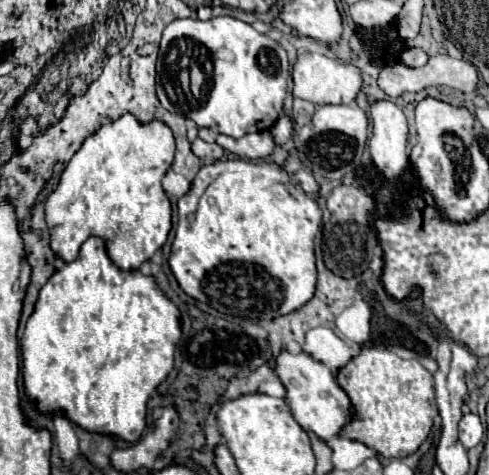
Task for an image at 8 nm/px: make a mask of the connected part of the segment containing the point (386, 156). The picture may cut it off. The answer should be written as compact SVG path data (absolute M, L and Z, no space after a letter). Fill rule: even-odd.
M374 100L370 106L372 138L368 142L376 168L388 180L396 180L408 166L408 124L404 112L390 100Z

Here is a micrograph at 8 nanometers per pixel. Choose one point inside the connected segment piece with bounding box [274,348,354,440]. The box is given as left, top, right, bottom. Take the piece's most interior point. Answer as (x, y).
(318, 404)

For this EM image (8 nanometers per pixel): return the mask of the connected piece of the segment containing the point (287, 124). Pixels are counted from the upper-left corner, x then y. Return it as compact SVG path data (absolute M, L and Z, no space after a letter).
M280 116L280 120L270 128L270 132L274 134L276 144L284 144L292 136L292 128L294 128L292 120L286 118L286 116Z

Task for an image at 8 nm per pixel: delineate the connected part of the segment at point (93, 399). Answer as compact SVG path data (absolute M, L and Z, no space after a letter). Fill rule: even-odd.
M88 238L82 246L80 246L80 254L74 262L64 264L64 268L56 270L52 274L52 278L42 286L34 312L30 314L28 322L26 322L26 330L22 334L20 340L20 348L22 348L22 378L24 378L24 394L30 402L34 402L36 410L42 414L62 414L64 418L68 418L72 424L80 426L86 432L96 432L96 434L104 434L104 436L112 436L114 440L124 440L124 442L138 442L138 438L142 436L144 428L146 428L146 402L150 398L150 392L170 374L170 370L174 368L174 350L176 344L180 340L180 312L178 308L160 292L160 288L156 286L152 276L144 276L138 270L132 272L124 272L120 268L116 268L112 264L112 260L106 254L104 248L104 240L102 238Z

